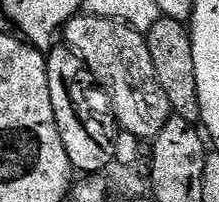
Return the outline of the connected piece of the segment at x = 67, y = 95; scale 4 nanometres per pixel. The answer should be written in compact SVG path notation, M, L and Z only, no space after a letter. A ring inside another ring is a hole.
M53 47L48 50L47 87L51 87L51 107L55 111L55 123L59 127L59 135L63 139L63 147L67 147L67 159L71 159L74 170L81 175L101 175L105 168L115 161L115 137L105 125L96 125L85 118L85 113L93 109L91 102L85 98L83 82L79 79L79 71L85 66L81 56L68 47Z

